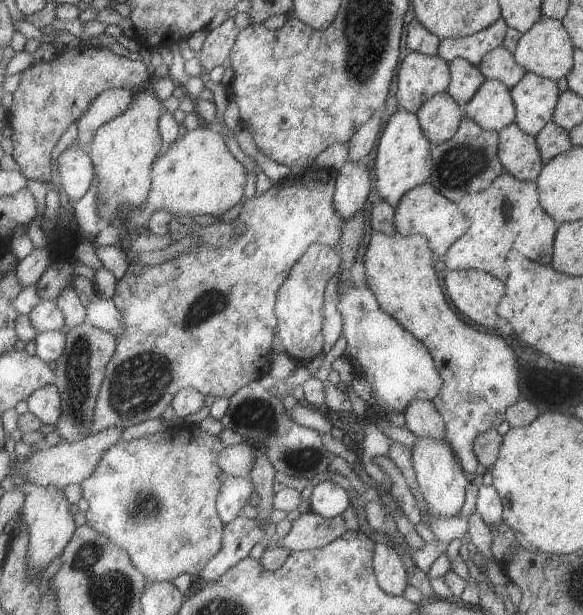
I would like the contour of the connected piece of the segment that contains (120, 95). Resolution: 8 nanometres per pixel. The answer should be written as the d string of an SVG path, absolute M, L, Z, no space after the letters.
M106 89L90 105L90 108L76 123L77 141L83 148L89 149L95 139L96 131L113 118L124 114L132 104L134 95L140 91L128 89Z

